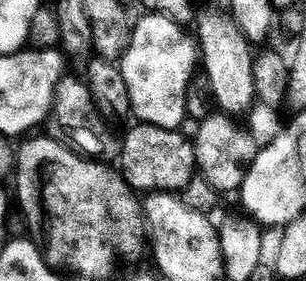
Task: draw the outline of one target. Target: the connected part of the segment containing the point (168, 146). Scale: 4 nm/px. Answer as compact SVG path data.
M135 121L133 125L134 127L120 138L120 173L123 180L135 192L180 192L188 184L188 180L196 176L193 141L187 135L185 138L181 129L169 130L140 121Z

